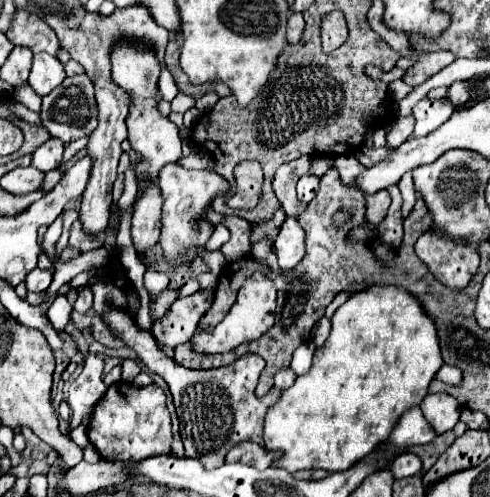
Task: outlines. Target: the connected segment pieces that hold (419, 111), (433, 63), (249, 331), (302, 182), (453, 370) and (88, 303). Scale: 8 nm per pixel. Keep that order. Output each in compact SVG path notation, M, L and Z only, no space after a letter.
M428 97L420 99L412 109L412 115L416 119L414 137L422 137L422 135L432 133L446 119L450 119L450 115L454 111L456 111L456 107L450 103L450 99L428 99Z
M442 51L442 53L428 53L428 55L416 55L418 63L406 71L404 75L404 83L416 87L420 83L424 83L426 79L430 79L432 75L436 75L440 69L448 67L450 63L454 63L454 53L450 51Z
M256 271L252 277L246 279L244 287L240 289L240 299L234 303L226 319L216 325L214 329L196 329L190 343L192 351L200 355L214 355L214 353L226 353L242 343L250 343L258 337L262 337L272 325L274 325L274 311L276 311L276 289L268 275Z
M301 177L296 185L297 197L300 203L310 203L316 197L318 191L318 181L314 177Z
M442 365L440 371L436 373L436 379L442 381L442 383L448 383L448 385L460 385L462 383L462 371L454 365Z
M85 285L77 289L77 300L73 309L80 314L85 314L93 306L93 294L90 286Z

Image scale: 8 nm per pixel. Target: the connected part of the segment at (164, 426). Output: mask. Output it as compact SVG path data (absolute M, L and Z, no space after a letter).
M130 383L110 385L98 401L90 421L90 443L98 455L108 461L142 461L170 451L172 431L170 415L166 409L166 395L158 385L134 387Z

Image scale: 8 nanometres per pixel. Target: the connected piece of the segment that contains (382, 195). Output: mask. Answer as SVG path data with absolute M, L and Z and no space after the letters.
M378 191L374 195L366 195L366 201L368 201L366 221L376 227L386 217L386 211L390 207L390 195L388 195L388 191Z

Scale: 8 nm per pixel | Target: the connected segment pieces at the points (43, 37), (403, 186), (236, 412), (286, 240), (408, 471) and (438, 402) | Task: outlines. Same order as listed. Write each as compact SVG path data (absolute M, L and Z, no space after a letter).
M16 9L6 37L14 45L28 47L32 53L46 51L50 55L56 55L60 49L58 37L50 25L46 25L40 17L34 17L34 13L26 13L26 9Z
M410 175L402 177L402 181L400 181L400 193L402 193L402 199L404 199L404 203L402 203L402 217L406 219L410 215L410 211L412 211L412 207L414 207L414 203L416 203L414 183L412 183Z
M112 307L106 309L102 319L108 323L110 329L116 331L118 337L124 339L128 347L136 351L136 355L144 361L144 365L158 373L166 383L174 399L174 407L180 419L180 437L184 443L186 457L196 457L202 461L204 469L216 469L224 465L226 453L240 441L260 441L262 443L262 423L266 409L278 401L280 391L268 391L262 399L254 395L254 389L258 385L258 377L264 369L264 359L258 355L248 353L246 357L240 357L234 365L198 371L198 369L186 369L178 365L176 361L168 359L152 335L148 331L138 329L132 317L128 317L124 311Z
M288 217L278 233L278 239L274 243L276 255L278 255L278 265L280 269L294 269L298 261L304 257L304 229L298 225L294 217Z
M402 453L402 455L398 455L398 457L394 459L390 471L392 471L394 479L404 479L404 477L416 475L420 469L422 469L420 457L416 457L414 453Z
M446 393L428 395L422 401L420 409L422 409L426 421L432 425L432 429L438 435L454 429L454 425L460 421L460 413L462 413L462 407L458 405L458 401L454 401L454 397L446 395Z

